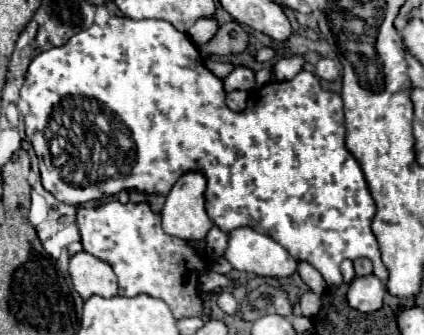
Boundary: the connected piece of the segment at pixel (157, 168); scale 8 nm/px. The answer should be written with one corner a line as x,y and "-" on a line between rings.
109,18
105,26
93,24
91,28
85,28
71,36
71,40
63,46
49,48
41,54
37,54
25,74
25,82
21,86
21,98
29,104
29,112
25,116
25,132
29,142
35,148
35,154
39,158
39,170
41,170
41,184
47,188
57,200
65,204
85,204
93,200
101,200
105,196
117,196
121,190
135,190
141,194
161,194
167,196
173,188
173,184
187,172
201,172
207,178
205,188
205,210
215,226
219,226
225,234
233,232
241,226
251,226
257,232
263,232
271,236
277,244
283,244
291,256
299,262
307,262
313,268
321,272
325,282
329,286
339,286
343,282
339,264
349,258
369,258
373,262
373,274
387,282
387,268
383,268
383,260
379,256
379,242
375,240
375,234
371,232
371,220
375,218
375,200
371,196
371,190
367,186
367,180
363,176
363,170
359,162
353,158
353,154
345,148
345,120
343,120
343,102
341,96
321,88
321,82
315,74
301,70
293,80
287,82
267,82
265,86
249,92
249,102
243,112
233,112
227,108
225,102
226,92
223,80
217,78
211,70
205,68
201,62
201,54
197,46
191,42
191,38
185,32
179,32
173,24
167,24
165,20
131,20
131,18

